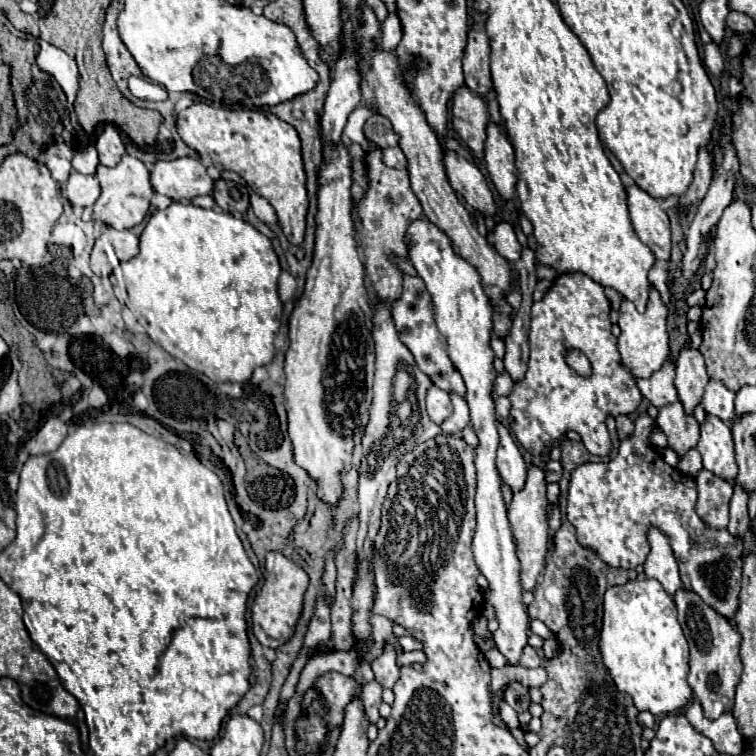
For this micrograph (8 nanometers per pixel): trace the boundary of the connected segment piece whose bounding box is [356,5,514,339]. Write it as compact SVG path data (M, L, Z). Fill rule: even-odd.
M366 5L362 9L362 27L356 33L356 41L360 43L360 55L362 55L362 63L360 63L360 71L362 71L362 99L372 105L374 109L378 109L380 115L388 117L390 123L394 125L394 131L400 135L400 147L408 159L408 173L410 173L410 183L412 189L416 193L416 197L422 203L422 209L428 217L428 221L432 221L440 231L444 231L450 241L452 241L452 249L458 257L462 257L464 261L468 261L480 275L480 281L484 285L484 293L490 299L492 305L492 321L494 321L494 333L500 339L506 339L510 335L512 329L512 307L506 301L506 291L510 289L510 281L512 281L512 269L510 263L494 249L494 245L482 237L478 233L478 229L472 223L470 213L460 205L448 175L444 173L444 163L442 163L442 149L440 143L436 139L434 129L426 123L426 117L420 109L420 105L416 103L416 99L402 87L402 77L400 77L400 65L398 65L398 57L394 53L384 53L384 51L374 51L374 37L382 35L382 27L374 17L374 11Z

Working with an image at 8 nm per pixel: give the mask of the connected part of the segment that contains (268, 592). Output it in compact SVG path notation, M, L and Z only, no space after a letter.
M278 551L266 555L264 585L258 591L252 605L252 633L264 647L276 649L292 637L296 621L302 611L302 597L306 593L306 587L308 587L308 575L302 567L298 567Z

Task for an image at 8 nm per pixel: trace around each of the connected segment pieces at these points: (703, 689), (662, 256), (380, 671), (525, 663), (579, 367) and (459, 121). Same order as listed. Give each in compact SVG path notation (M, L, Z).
M680 589L674 595L674 603L678 607L678 621L690 645L690 675L688 685L694 697L700 701L704 717L716 719L722 713L732 713L734 691L740 683L742 663L740 663L740 633L736 627L718 615L710 605L706 605L698 595Z
M632 185L628 191L628 207L632 225L638 237L652 249L658 261L670 261L670 221L660 203L640 187Z
M388 645L386 651L372 661L372 671L376 675L376 681L382 683L384 687L394 687L394 683L398 681L398 675L400 675L400 669L396 665L396 647L394 645Z
M526 645L524 647L524 653L522 653L520 661L518 661L518 665L522 665L522 667L540 667L542 665L542 659L538 657L538 653L536 653L534 647Z
M570 349L570 351L566 353L566 363L568 363L578 375L582 375L582 377L590 377L590 373L592 373L592 367L590 367L588 357L584 357L584 353L580 353L578 349Z
M460 87L452 97L452 125L458 137L472 149L478 159L484 155L488 121L490 117L484 99L472 93L468 87Z

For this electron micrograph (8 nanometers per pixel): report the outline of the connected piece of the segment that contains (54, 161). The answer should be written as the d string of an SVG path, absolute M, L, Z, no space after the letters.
M62 143L62 145L52 145L50 149L44 151L44 165L50 169L52 177L64 185L68 181L68 175L72 171L72 165L70 165L70 159L72 159L72 149Z

